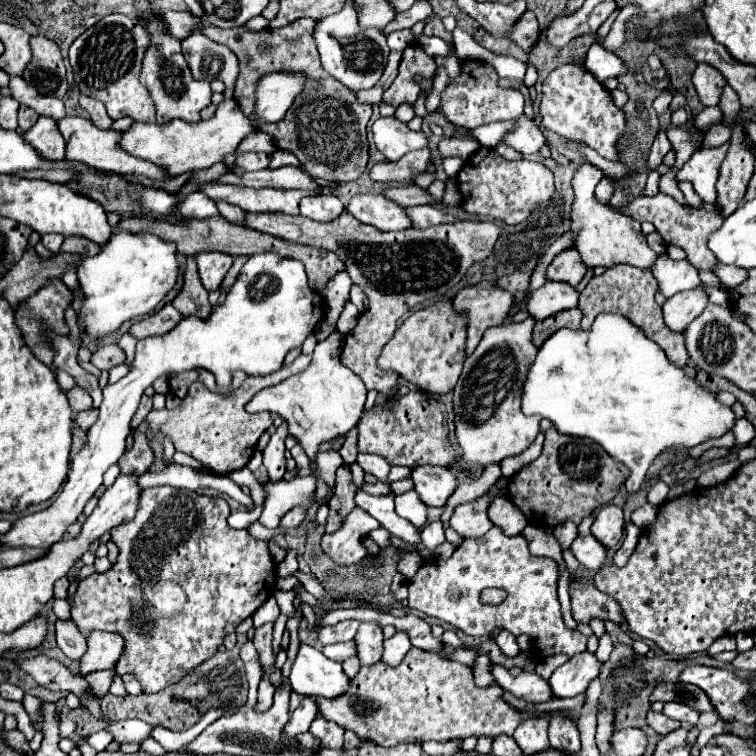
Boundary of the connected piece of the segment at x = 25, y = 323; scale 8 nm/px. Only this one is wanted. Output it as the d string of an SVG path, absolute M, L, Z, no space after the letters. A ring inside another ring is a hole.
M51 280L43 288L39 288L39 292L35 292L27 300L23 300L15 310L15 322L25 338L25 344L49 368L53 368L53 352L51 352L51 344L49 344L47 336L43 336L43 328L51 328L51 332L55 332L55 334L69 336L71 328L65 322L65 310L67 310L67 306L71 306L71 302L73 302L73 292L61 280ZM39 324L43 324L43 328L39 328Z

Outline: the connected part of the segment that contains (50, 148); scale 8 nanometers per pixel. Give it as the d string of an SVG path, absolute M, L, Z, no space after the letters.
M41 116L37 124L23 134L23 140L31 144L45 160L61 160L65 156L65 140L57 130L57 122Z

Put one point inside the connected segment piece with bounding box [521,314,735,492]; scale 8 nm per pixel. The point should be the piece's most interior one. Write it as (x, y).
(612, 384)

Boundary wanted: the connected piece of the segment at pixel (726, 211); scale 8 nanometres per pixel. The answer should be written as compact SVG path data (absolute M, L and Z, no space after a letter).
M745 122L733 128L731 146L721 164L717 180L717 210L725 218L731 216L731 212L735 212L735 208L743 204L747 182L753 176L753 152L743 146L743 124Z

